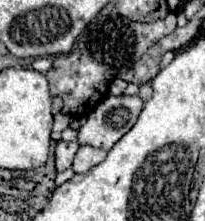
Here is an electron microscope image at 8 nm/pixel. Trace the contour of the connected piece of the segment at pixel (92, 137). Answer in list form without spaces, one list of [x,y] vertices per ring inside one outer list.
[[[104,96],[78,130],[78,144],[110,150],[134,126],[142,106],[140,96]]]

